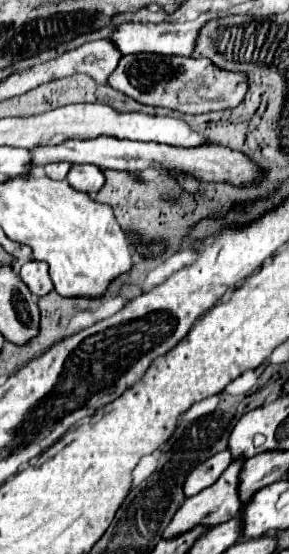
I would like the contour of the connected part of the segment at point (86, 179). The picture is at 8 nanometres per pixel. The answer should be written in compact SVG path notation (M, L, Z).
M73 165L67 175L67 181L77 191L97 193L105 185L105 175L99 167L93 165Z

